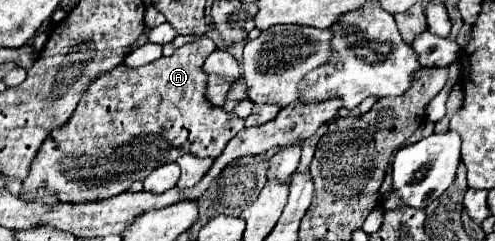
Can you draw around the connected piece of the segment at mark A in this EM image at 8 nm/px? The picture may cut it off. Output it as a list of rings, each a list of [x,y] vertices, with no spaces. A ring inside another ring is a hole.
[[[200,36],[198,40],[180,46],[172,56],[162,56],[156,62],[134,70],[120,64],[104,76],[96,78],[96,82],[92,82],[90,88],[84,92],[70,120],[62,128],[52,130],[50,136],[44,140],[30,166],[28,178],[24,180],[24,192],[46,186],[52,188],[52,192],[60,192],[66,202],[104,200],[126,192],[130,184],[134,184],[136,180],[144,180],[144,176],[148,176],[152,168],[174,162],[184,152],[200,158],[216,158],[222,152],[224,144],[228,144],[228,140],[244,128],[244,120],[224,112],[224,108],[210,106],[206,100],[206,76],[202,72],[202,64],[214,50],[216,44],[208,36]]]

